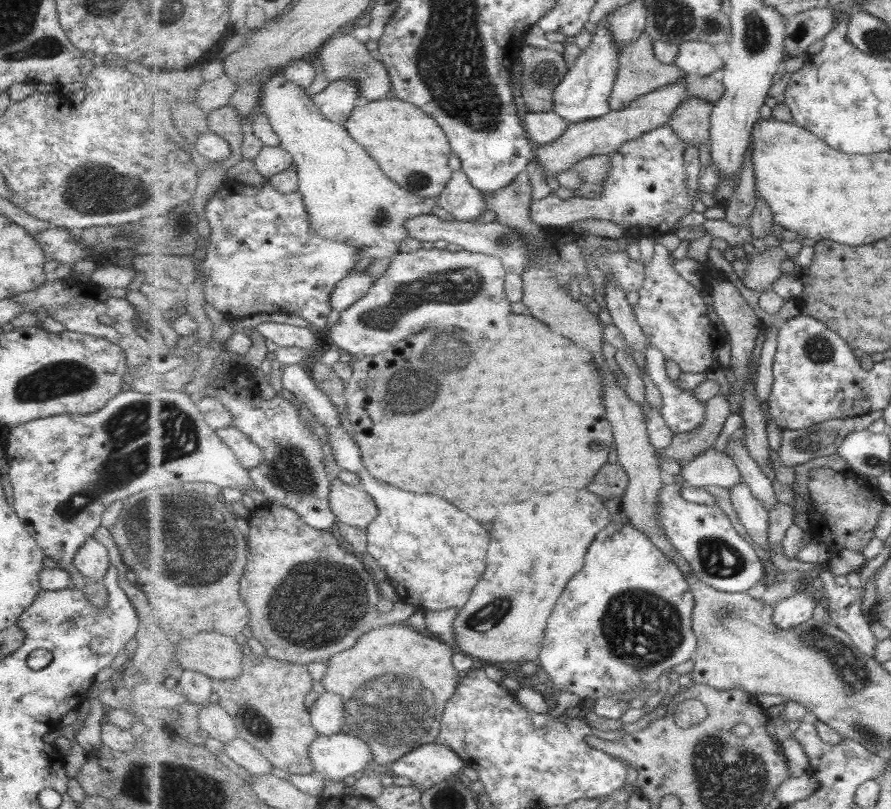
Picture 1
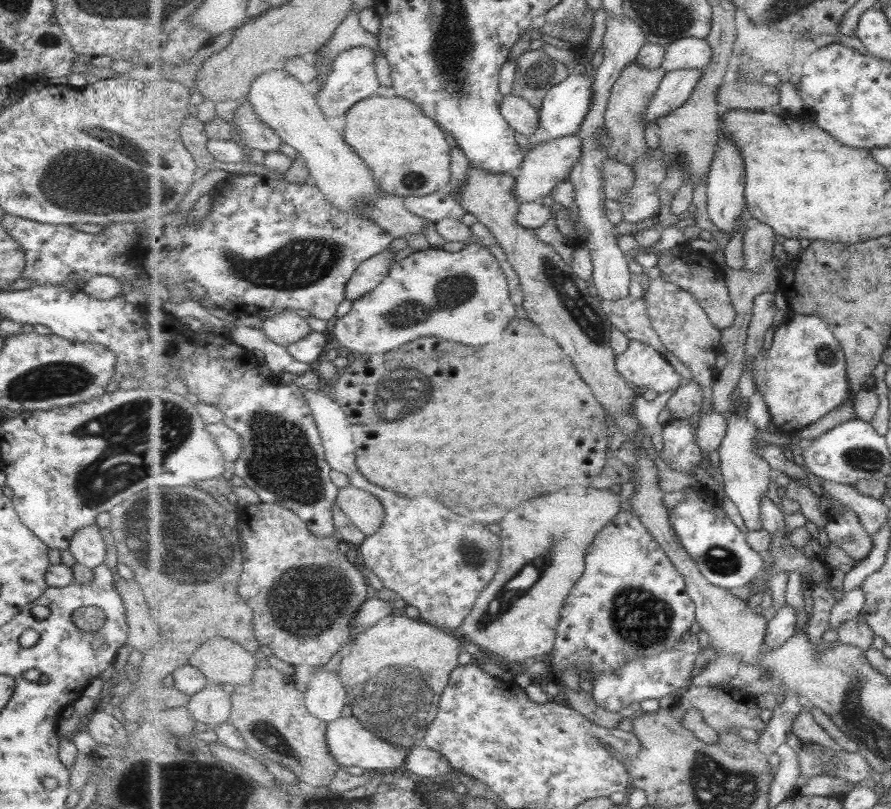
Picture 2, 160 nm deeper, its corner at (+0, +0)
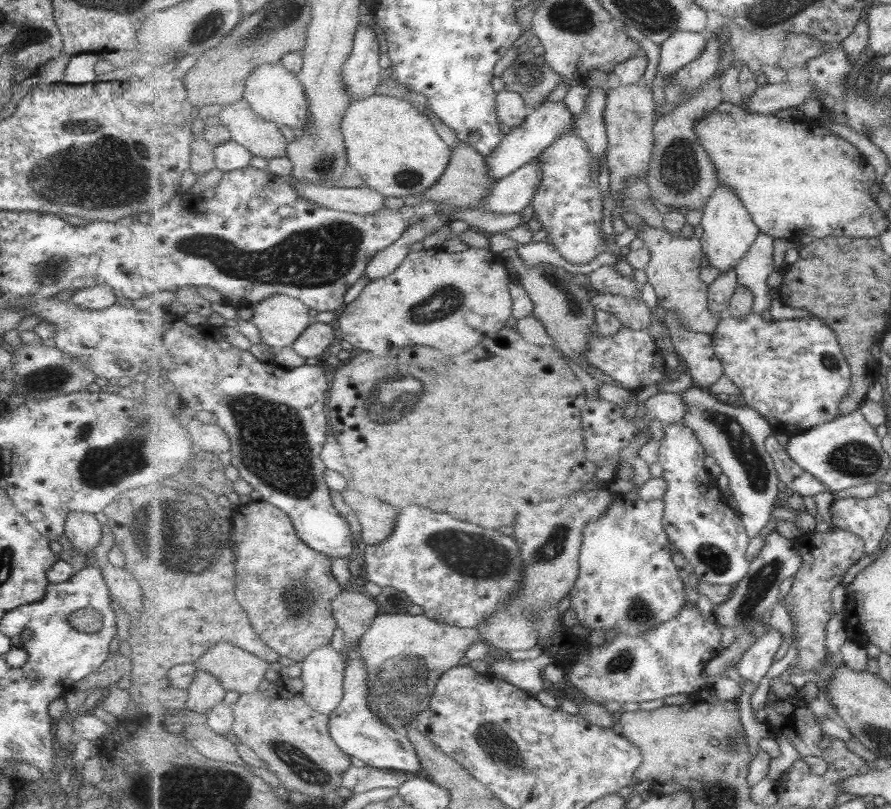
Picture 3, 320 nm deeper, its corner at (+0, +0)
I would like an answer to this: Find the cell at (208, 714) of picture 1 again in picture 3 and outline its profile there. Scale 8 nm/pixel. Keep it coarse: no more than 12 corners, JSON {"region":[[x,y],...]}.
{"region":[[199,666],[187,711],[205,715],[223,703],[222,681]]}

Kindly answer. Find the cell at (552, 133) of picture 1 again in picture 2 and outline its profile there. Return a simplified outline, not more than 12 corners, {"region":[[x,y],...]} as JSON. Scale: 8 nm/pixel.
{"region":[[504,96],[501,112],[517,133],[530,138],[539,109],[526,98]]}

